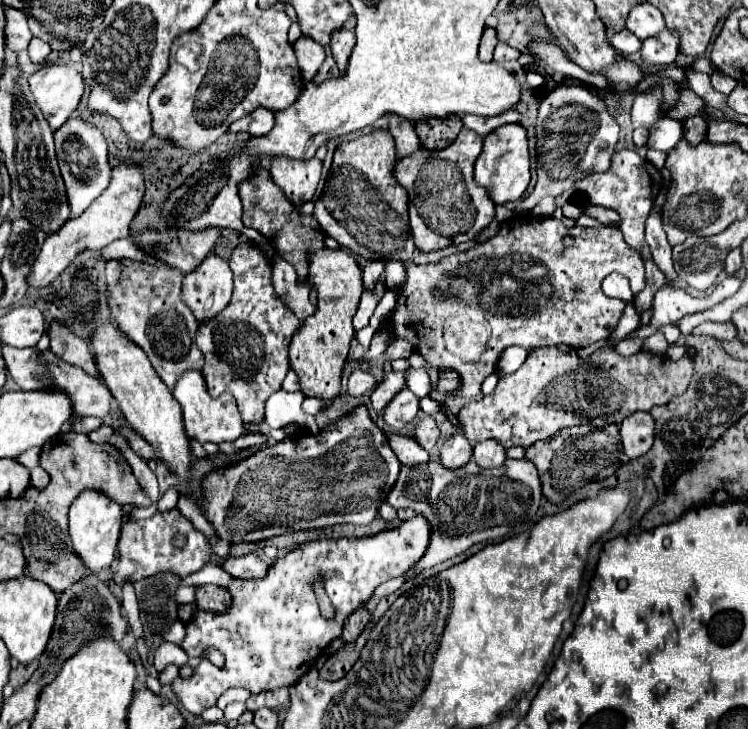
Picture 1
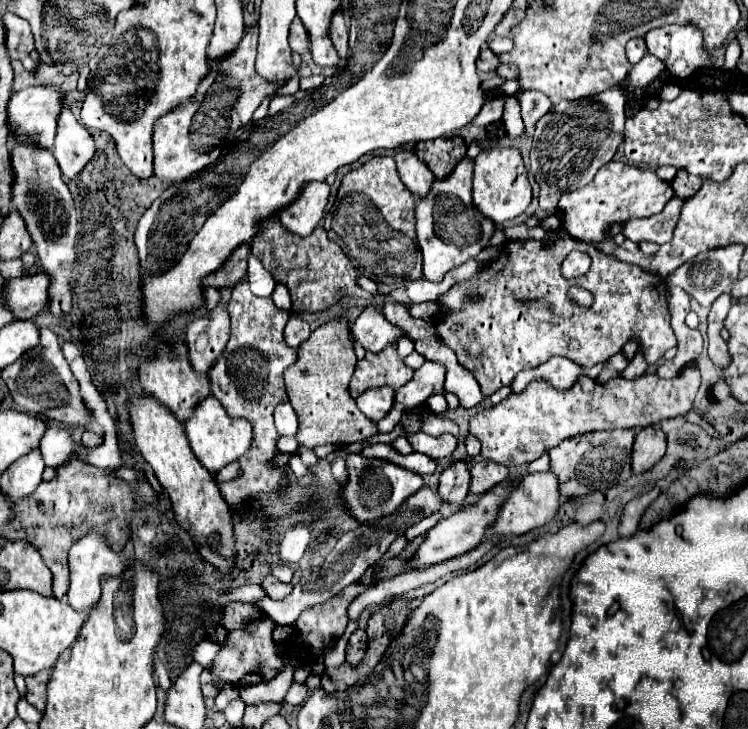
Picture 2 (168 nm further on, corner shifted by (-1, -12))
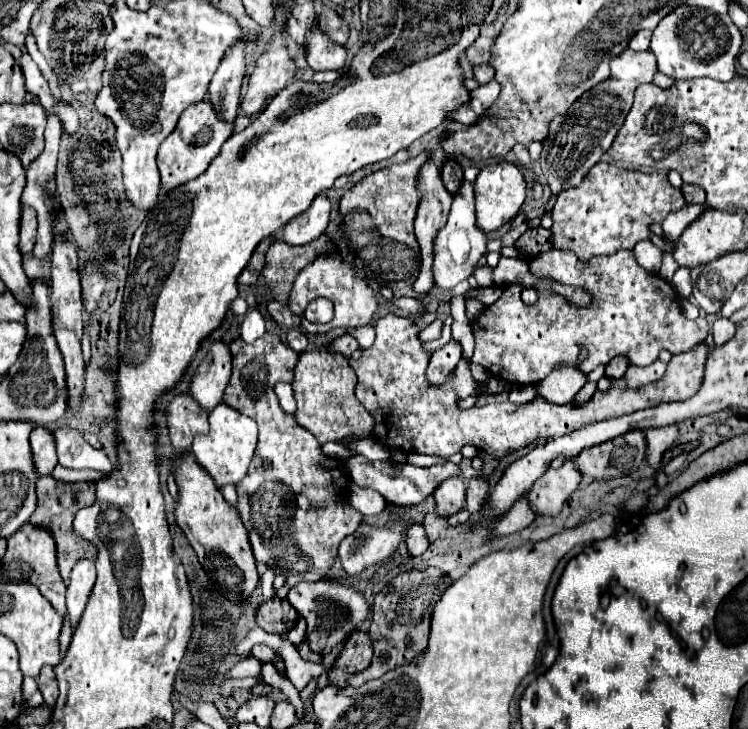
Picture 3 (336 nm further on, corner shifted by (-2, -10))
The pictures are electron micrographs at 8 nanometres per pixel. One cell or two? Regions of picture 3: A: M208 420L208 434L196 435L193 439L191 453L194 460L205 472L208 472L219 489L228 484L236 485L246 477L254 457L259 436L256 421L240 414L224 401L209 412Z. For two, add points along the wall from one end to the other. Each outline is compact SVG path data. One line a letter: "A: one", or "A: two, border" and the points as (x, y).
A: one

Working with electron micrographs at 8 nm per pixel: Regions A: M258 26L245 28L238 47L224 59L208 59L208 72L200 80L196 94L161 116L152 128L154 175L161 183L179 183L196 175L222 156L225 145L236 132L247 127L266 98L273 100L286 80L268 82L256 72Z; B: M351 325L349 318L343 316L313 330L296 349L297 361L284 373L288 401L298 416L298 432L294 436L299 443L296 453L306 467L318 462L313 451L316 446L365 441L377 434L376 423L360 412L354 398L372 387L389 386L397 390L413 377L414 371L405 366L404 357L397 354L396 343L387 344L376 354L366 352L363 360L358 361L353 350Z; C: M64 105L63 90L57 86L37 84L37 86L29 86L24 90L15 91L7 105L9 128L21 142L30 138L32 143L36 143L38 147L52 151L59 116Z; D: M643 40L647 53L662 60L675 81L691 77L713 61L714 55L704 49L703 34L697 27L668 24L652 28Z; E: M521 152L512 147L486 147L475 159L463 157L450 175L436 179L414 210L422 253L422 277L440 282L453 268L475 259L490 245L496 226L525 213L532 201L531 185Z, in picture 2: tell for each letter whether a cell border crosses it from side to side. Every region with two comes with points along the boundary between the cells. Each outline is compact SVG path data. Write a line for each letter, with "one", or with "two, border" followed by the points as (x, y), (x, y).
A: one
B: two, border (358, 361), (354, 365), (348, 384), (348, 392), (353, 399)
C: one
D: one
E: two, border (474, 159), (471, 178), (472, 202), (483, 215), (497, 225)

